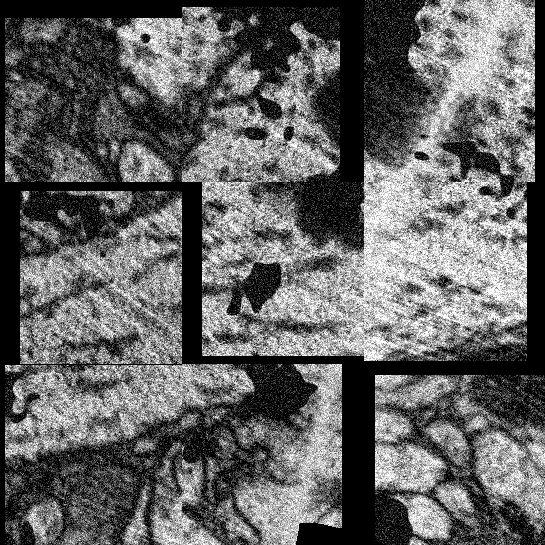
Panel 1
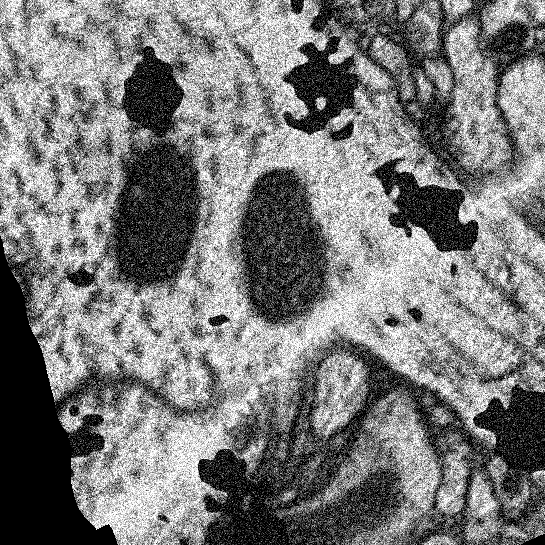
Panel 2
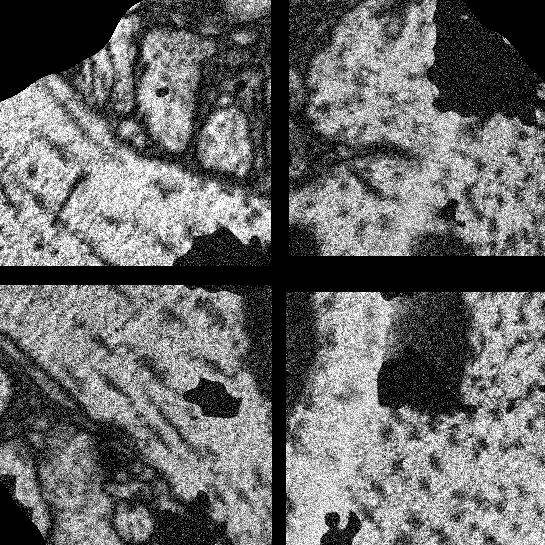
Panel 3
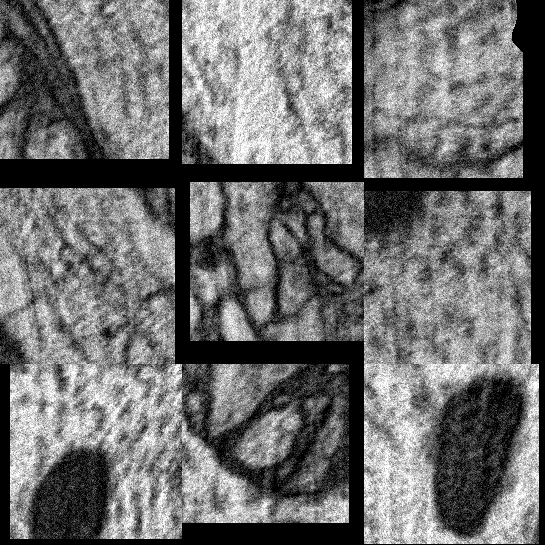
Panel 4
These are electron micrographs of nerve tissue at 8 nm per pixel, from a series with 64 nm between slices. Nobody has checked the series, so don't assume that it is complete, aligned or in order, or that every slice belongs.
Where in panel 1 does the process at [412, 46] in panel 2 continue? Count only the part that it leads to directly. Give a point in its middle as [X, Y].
[442, 433]

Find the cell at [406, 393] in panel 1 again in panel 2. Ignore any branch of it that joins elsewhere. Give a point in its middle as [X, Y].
[393, 57]

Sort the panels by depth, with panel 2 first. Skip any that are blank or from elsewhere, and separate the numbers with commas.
2, 4, 3, 1

